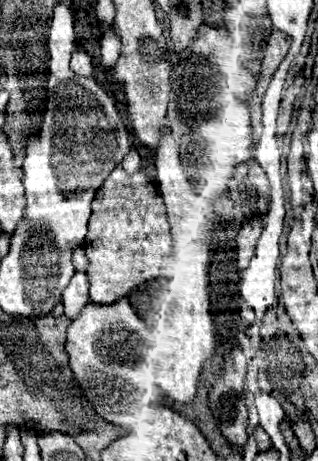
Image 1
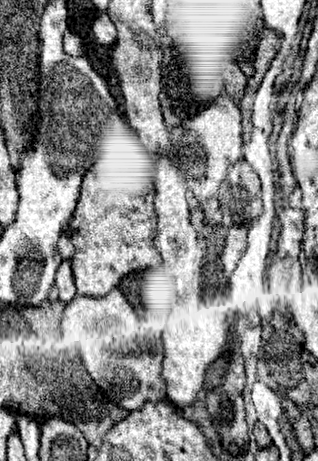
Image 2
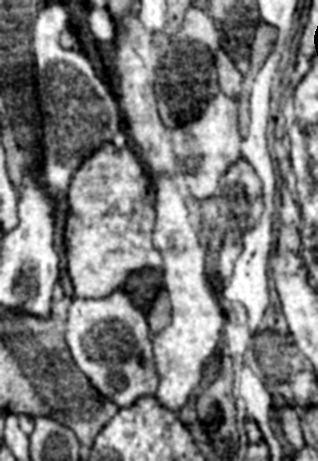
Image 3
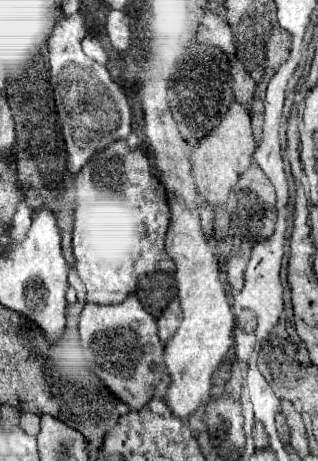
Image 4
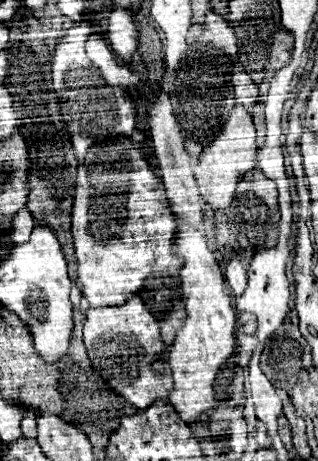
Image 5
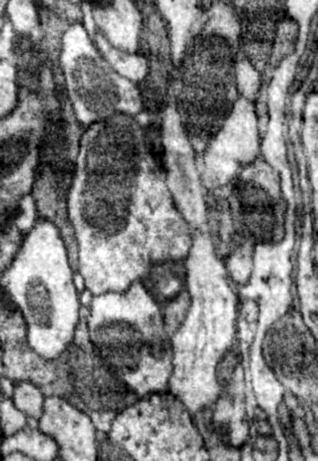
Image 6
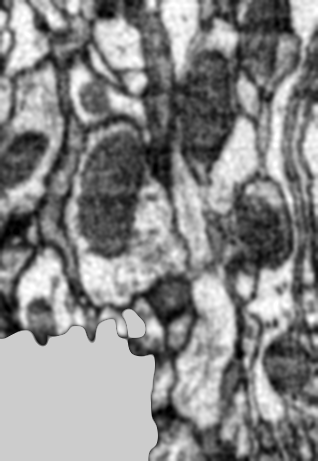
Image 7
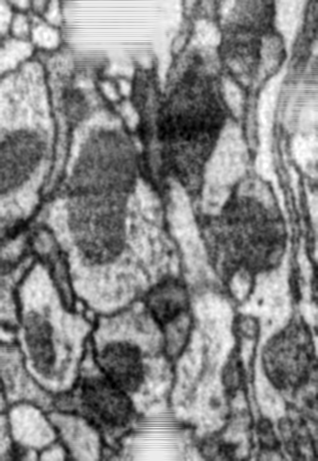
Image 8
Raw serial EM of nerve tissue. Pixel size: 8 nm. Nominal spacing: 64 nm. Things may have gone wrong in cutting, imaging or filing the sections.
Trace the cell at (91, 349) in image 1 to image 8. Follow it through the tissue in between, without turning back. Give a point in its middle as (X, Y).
(129, 348)

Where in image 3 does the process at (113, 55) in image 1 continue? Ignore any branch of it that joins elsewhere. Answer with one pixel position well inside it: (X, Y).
(103, 27)

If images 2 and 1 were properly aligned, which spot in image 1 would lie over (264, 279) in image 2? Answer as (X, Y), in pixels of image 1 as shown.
(277, 277)

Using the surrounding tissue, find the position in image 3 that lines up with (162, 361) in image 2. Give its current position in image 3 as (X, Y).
(149, 359)

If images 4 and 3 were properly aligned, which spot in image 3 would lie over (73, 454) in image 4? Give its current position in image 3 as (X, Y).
(68, 453)

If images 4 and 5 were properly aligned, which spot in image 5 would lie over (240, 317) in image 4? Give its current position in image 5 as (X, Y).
(240, 317)

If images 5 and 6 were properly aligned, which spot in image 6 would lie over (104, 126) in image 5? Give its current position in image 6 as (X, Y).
(105, 112)

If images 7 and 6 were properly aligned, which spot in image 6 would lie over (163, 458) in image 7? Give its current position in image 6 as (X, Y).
(162, 444)

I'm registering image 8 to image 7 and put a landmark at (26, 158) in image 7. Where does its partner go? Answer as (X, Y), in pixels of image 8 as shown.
(13, 166)

